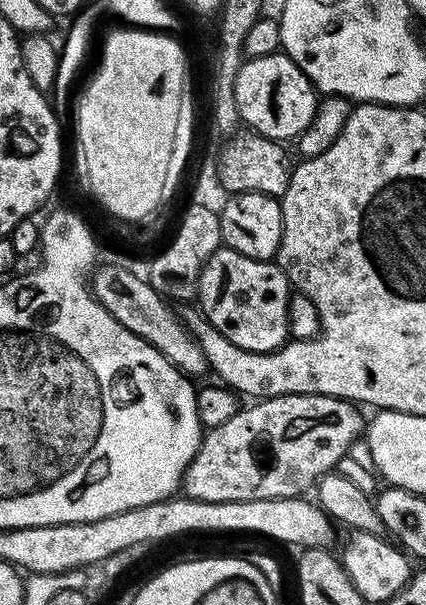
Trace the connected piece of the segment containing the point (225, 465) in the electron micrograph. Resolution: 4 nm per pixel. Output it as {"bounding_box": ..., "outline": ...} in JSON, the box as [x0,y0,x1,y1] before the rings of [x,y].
{"bounding_box":[181,396,365,502],"outline":[[[274,396],[252,405],[252,408],[240,407],[229,422],[204,435],[195,460],[183,476],[181,488],[186,499],[233,502],[302,497],[306,488],[314,489],[324,474],[338,469],[343,457],[365,432],[365,416],[359,413],[362,411],[352,401],[338,400],[335,396]]]}

